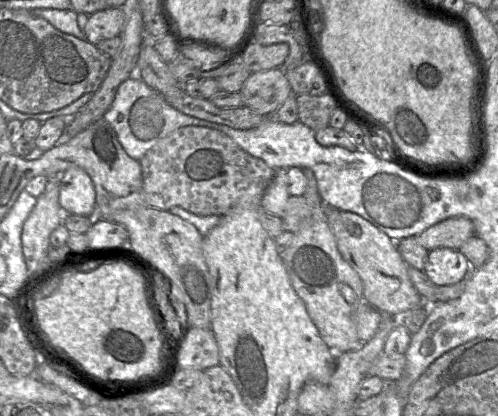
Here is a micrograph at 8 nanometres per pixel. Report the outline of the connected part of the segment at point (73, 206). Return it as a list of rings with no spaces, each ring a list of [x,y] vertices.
[[[72,166],[60,175],[59,203],[64,215],[96,213],[95,187],[84,169]]]

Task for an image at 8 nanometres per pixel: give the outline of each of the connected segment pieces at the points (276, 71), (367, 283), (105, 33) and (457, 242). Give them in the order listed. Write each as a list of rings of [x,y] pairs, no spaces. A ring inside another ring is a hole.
[[[282,67],[252,72],[239,92],[244,106],[268,116],[273,116],[284,101],[293,95]]]
[[[327,208],[327,219],[341,256],[357,272],[363,283],[363,297],[366,303],[385,316],[397,318],[402,313],[424,304],[424,299],[410,281],[408,265],[392,239],[352,212]]]
[[[109,7],[89,15],[83,30],[86,40],[96,45],[102,40],[119,36],[125,24],[125,8]]]
[[[456,217],[441,221],[415,237],[426,250],[431,251],[437,248],[458,250],[474,235],[473,222],[465,217]]]

